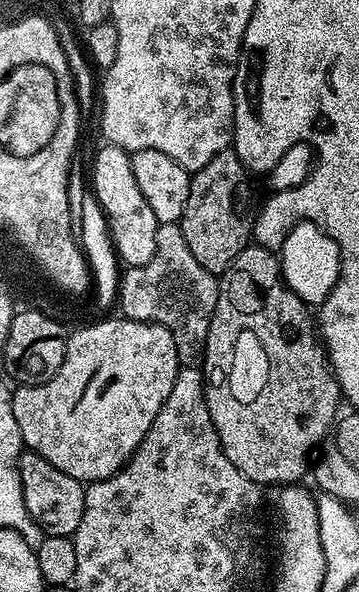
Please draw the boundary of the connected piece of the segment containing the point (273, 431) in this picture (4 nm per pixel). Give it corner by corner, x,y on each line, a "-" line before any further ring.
248,244
246,249
242,249
235,256
233,263
229,263
227,270
218,278
218,283
217,307
213,311
213,319
209,323
209,335
206,345
203,346
201,368
209,415
213,419
217,439
225,451
225,459
229,459
229,463
233,463
233,467
237,467
237,471
241,471
241,475
245,475
250,481
256,481
260,487
267,487
267,485
282,487
302,482
304,480
302,477
306,473
308,476
309,473
309,458
324,444
323,436
326,433
328,436
332,432
337,421
337,414
340,412
339,401
341,405
339,380
335,377
335,372
331,370
331,362
327,360
327,350
317,332
316,318
308,304
287,286
280,269
280,258
272,250
266,249
264,245

